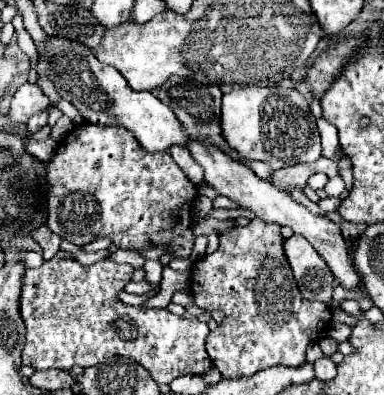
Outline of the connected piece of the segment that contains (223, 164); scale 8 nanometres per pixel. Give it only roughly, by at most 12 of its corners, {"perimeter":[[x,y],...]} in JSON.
{"perimeter":[[190,140],[204,182],[268,224],[290,226],[358,286],[338,224],[314,216],[218,148]]}

